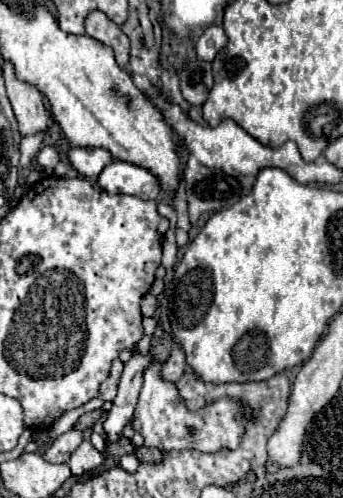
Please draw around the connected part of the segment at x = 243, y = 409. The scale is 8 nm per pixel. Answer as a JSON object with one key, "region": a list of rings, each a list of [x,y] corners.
{"region":[[[153,362],[143,378],[143,390],[139,394],[139,404],[135,408],[135,416],[131,420],[133,430],[139,432],[145,440],[147,448],[157,448],[161,452],[171,450],[199,450],[199,452],[219,452],[223,448],[235,450],[241,446],[243,434],[247,430],[247,422],[253,420],[257,414],[245,404],[231,398],[219,398],[203,408],[189,410],[185,400],[181,398],[177,386],[161,376],[163,362]]]}

